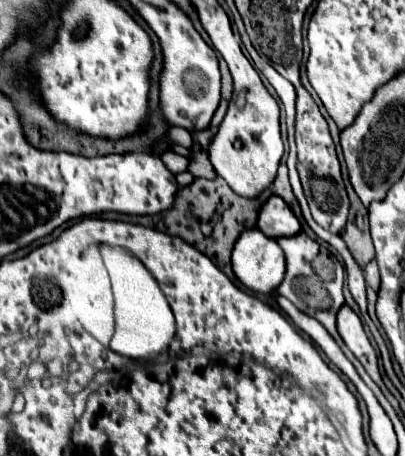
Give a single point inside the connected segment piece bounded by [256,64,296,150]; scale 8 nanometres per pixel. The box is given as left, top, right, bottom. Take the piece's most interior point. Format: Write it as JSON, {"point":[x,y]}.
{"point":[284,89]}

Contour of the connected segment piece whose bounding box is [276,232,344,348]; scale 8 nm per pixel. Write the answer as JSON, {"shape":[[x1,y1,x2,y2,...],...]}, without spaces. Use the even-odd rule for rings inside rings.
{"shape":[[298,232,296,236,288,236,288,238,278,238,276,242,280,244,286,256,286,276,278,286,278,294,288,298,300,312,324,324,330,336,338,342,338,346,344,348,344,342,336,332,336,312,344,304,344,296,342,296,344,266,330,250,326,250,316,240,308,238,304,232]]}

